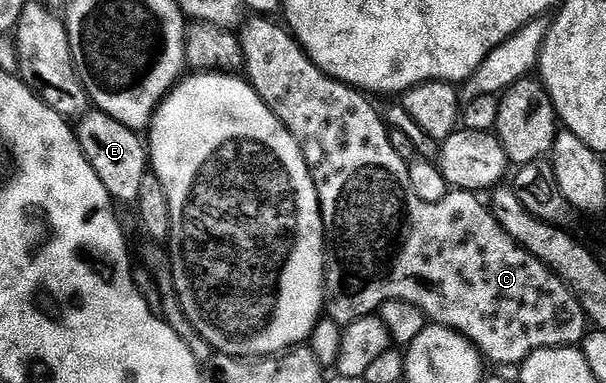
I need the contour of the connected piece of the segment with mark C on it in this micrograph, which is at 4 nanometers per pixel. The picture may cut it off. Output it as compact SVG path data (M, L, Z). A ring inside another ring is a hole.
M250 16L242 23L237 31L236 37L242 49L242 61L244 63L244 74L254 91L257 92L268 104L268 108L288 128L293 138L298 139L298 146L302 150L304 160L310 169L312 180L318 189L318 199L322 209L322 233L324 235L324 249L326 252L326 301L324 310L328 317L337 322L339 326L347 326L357 318L369 318L378 312L386 301L406 301L417 306L426 315L431 323L439 326L448 326L453 330L459 330L472 345L478 349L479 354L487 363L499 362L502 366L517 367L523 359L540 348L552 346L578 346L588 333L588 319L586 309L580 304L580 300L570 290L570 285L555 274L549 266L545 266L536 256L527 252L525 246L519 246L514 237L498 221L495 211L489 205L481 202L477 193L451 189L439 202L425 202L416 196L416 188L412 188L410 179L410 167L407 159L392 148L390 130L384 121L383 115L378 115L378 110L369 102L361 90L355 90L352 86L345 86L343 82L337 82L335 78L328 77L312 59L302 50L293 34L281 21L270 16Z

